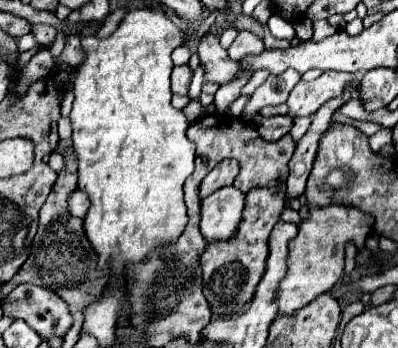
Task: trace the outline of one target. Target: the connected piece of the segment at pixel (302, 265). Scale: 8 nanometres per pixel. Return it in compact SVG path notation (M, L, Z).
M309 205L309 213L309 219L299 225L299 235L289 243L289 269L277 293L279 315L291 315L311 303L315 297L331 291L343 275L343 253L347 243L351 241L357 249L363 249L365 239L369 237L369 233L373 233L373 217L355 207L329 205L323 209L315 209Z

